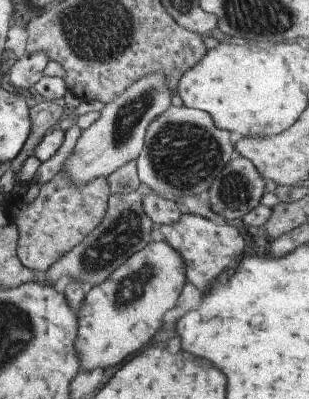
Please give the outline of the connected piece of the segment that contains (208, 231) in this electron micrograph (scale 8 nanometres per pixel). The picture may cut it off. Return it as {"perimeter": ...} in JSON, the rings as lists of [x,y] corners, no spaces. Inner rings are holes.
{"perimeter":[[[186,211],[176,223],[160,226],[164,241],[182,256],[187,280],[202,294],[210,292],[216,278],[238,262],[244,252],[244,240],[239,231],[229,224],[213,222],[211,217],[192,215]]]}

